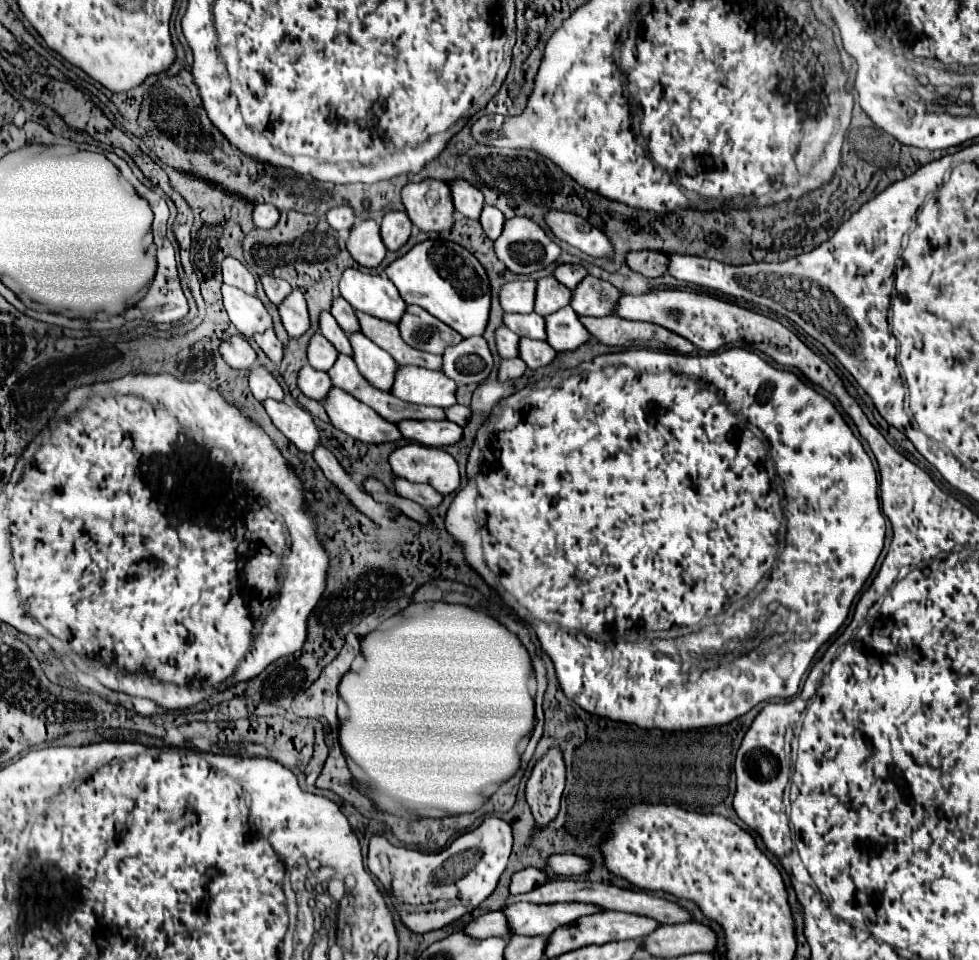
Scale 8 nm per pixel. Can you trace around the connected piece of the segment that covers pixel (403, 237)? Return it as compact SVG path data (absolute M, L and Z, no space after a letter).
M388 211L382 219L380 235L382 235L384 245L390 251L396 251L408 241L410 229L412 229L412 221L408 219L408 215L404 211Z

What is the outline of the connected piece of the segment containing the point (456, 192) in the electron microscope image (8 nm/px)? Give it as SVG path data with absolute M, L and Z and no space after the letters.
M452 179L448 181L448 187L454 209L468 219L478 219L484 207L484 195L480 193L480 189L470 185L466 179Z

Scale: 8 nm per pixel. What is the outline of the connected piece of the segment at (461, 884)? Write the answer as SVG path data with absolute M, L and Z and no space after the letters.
M486 817L484 823L458 837L448 849L422 853L406 847L394 847L376 835L370 841L368 869L384 885L384 873L390 873L390 901L400 921L412 933L428 933L450 925L476 909L498 885L512 847L512 829L498 817Z

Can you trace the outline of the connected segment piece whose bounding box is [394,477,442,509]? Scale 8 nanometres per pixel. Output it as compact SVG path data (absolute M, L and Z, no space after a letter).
M396 477L394 479L394 487L396 487L396 493L400 497L412 499L412 501L416 501L418 505L422 505L426 509L438 507L440 501L442 501L442 495L438 491L434 491L430 485L418 485L418 483L412 483L412 481Z

